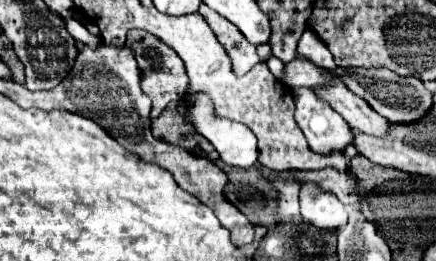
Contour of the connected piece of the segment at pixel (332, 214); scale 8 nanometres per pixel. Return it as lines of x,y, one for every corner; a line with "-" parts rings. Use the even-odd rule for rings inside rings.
302,184
300,214
310,226
318,228
320,232
340,230
348,222
348,214
342,202
334,194
320,190
316,184

